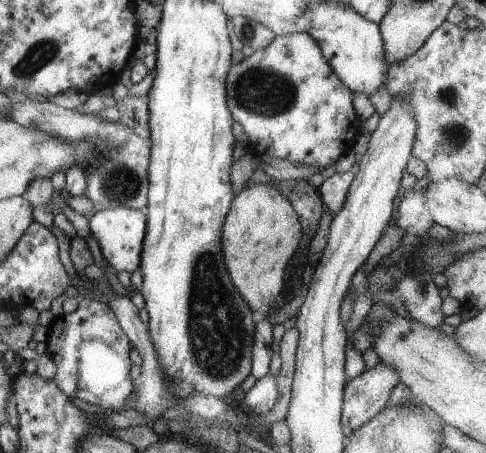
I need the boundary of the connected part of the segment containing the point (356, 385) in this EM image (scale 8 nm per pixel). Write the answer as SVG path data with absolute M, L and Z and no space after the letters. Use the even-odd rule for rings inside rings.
M384 361L347 382L341 423L348 435L381 412L398 383L397 370Z

